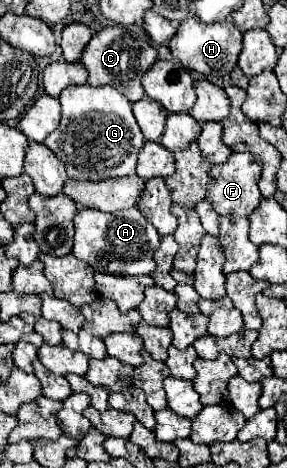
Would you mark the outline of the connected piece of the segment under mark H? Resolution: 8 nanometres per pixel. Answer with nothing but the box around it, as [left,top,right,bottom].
[169,17,241,79]

